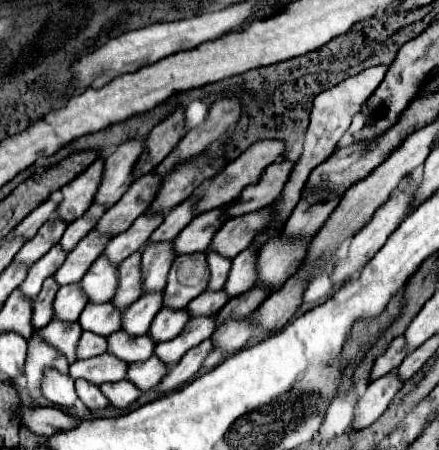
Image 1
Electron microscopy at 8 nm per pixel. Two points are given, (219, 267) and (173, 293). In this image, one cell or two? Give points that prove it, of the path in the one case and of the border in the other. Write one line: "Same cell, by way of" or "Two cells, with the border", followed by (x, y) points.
Two cells, with the border (206, 291), (207, 283), (209, 280), (207, 255)

